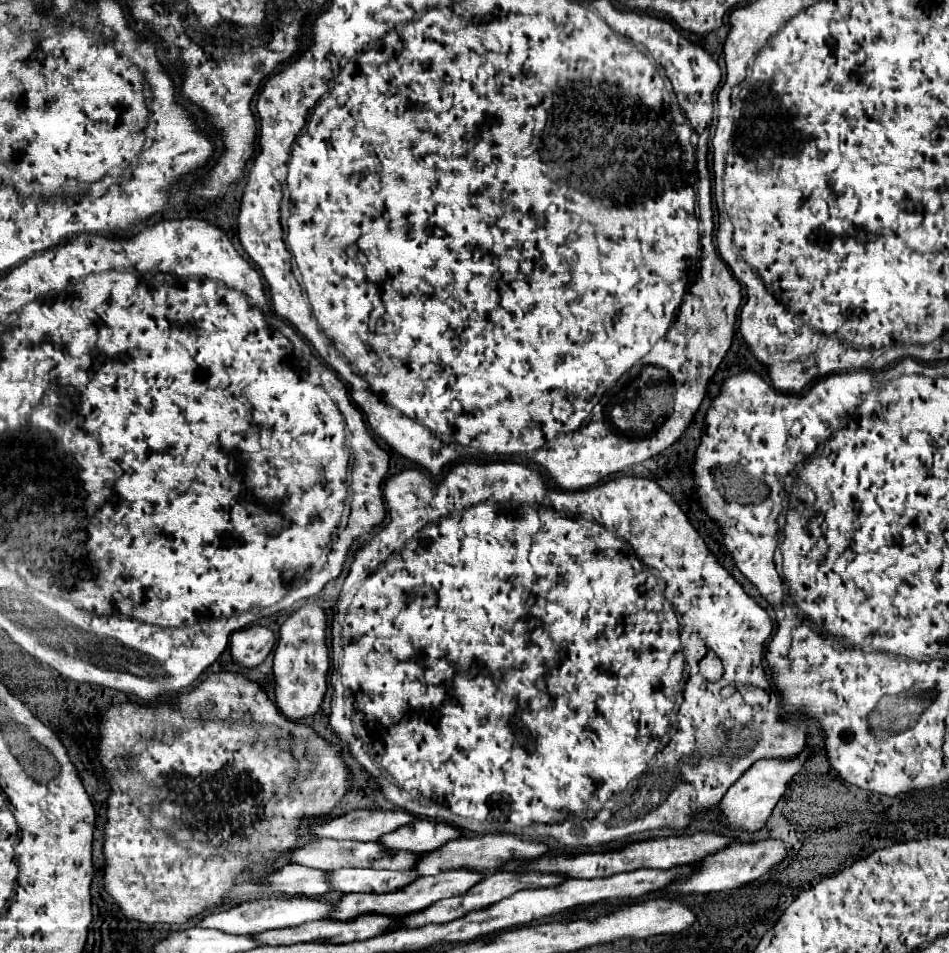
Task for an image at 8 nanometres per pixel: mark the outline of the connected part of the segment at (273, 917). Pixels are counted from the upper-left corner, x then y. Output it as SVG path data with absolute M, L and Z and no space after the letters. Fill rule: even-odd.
M285 897L285 899L259 899L259 901L249 901L249 903L239 903L235 907L229 907L219 913L207 915L199 925L209 927L209 929L223 929L225 933L233 935L255 935L263 933L269 929L281 929L281 927L297 927L307 921L319 921L325 919L335 903L331 901L319 901L319 899L309 899L309 897Z

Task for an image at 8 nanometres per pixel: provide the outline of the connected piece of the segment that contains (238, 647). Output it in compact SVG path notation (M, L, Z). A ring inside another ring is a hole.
M251 625L231 635L231 655L243 667L257 667L275 647L275 633L263 625Z

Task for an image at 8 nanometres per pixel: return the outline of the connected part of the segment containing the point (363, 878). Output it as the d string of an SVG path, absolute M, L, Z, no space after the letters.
M337 869L331 871L329 881L341 893L393 893L419 879L415 869L385 871L385 869Z

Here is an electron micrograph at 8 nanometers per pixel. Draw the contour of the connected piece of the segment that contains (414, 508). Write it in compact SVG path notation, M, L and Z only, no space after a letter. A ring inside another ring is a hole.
M459 463L447 475L437 479L417 469L401 471L387 479L383 495L389 505L391 521L371 539L369 545L355 553L349 575L341 589L343 595L335 603L331 631L333 701L329 725L341 743L351 747L351 753L357 757L357 761L377 777L381 791L397 807L413 815L447 821L461 829L479 833L509 831L533 839L555 837L567 847L583 849L589 847L589 843L597 845L607 841L623 841L629 837L629 833L625 833L625 825L633 825L633 835L661 827L683 829L691 823L693 813L717 805L727 789L757 759L789 759L801 753L805 747L809 721L803 717L781 715L777 693L773 691L763 669L765 643L773 631L769 615L717 563L713 553L709 553L703 539L689 523L687 515L655 481L643 477L617 477L581 491L561 491L549 487L537 471L519 463ZM665 593L677 593L677 603L683 603L683 608L676 608L676 604L673 606L669 603ZM709 651L713 651L723 661L725 671L719 681L707 681L697 675L698 664ZM739 685L755 685L769 691L769 705L745 703L737 689ZM567 817L589 817L589 825L593 825L597 833L601 833L601 829L609 829L613 839L585 839L585 829L575 831L575 823L565 823Z

